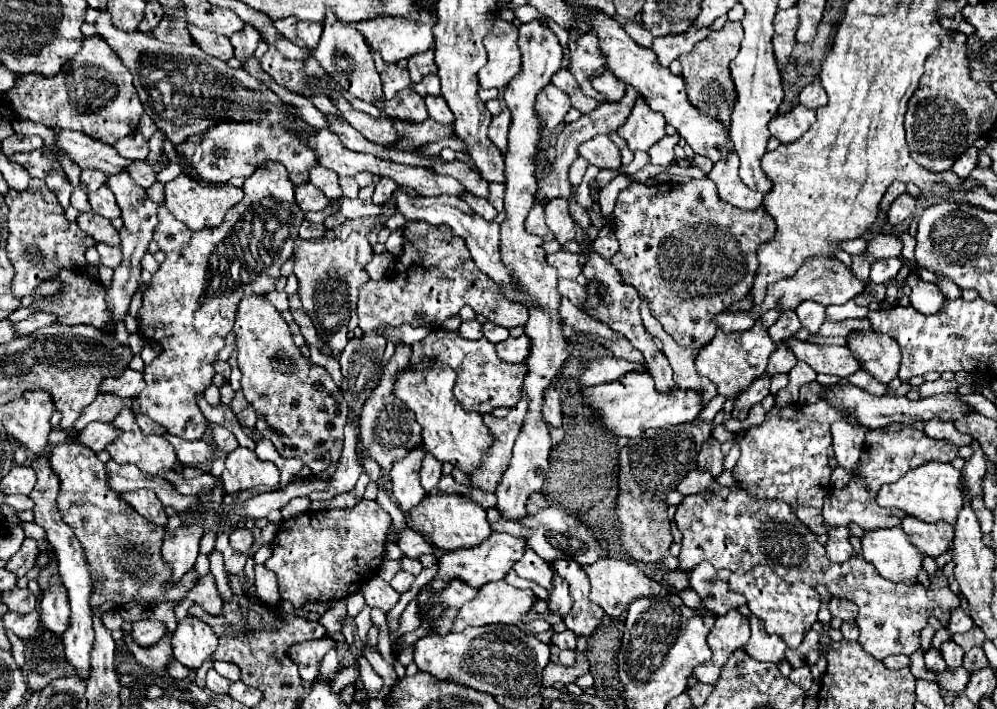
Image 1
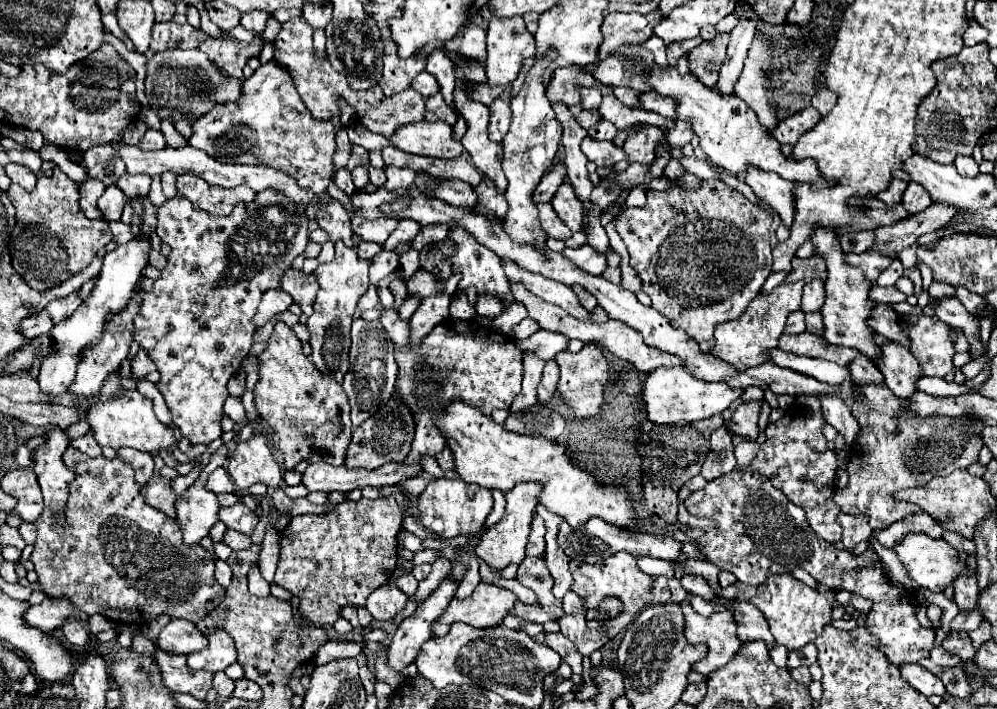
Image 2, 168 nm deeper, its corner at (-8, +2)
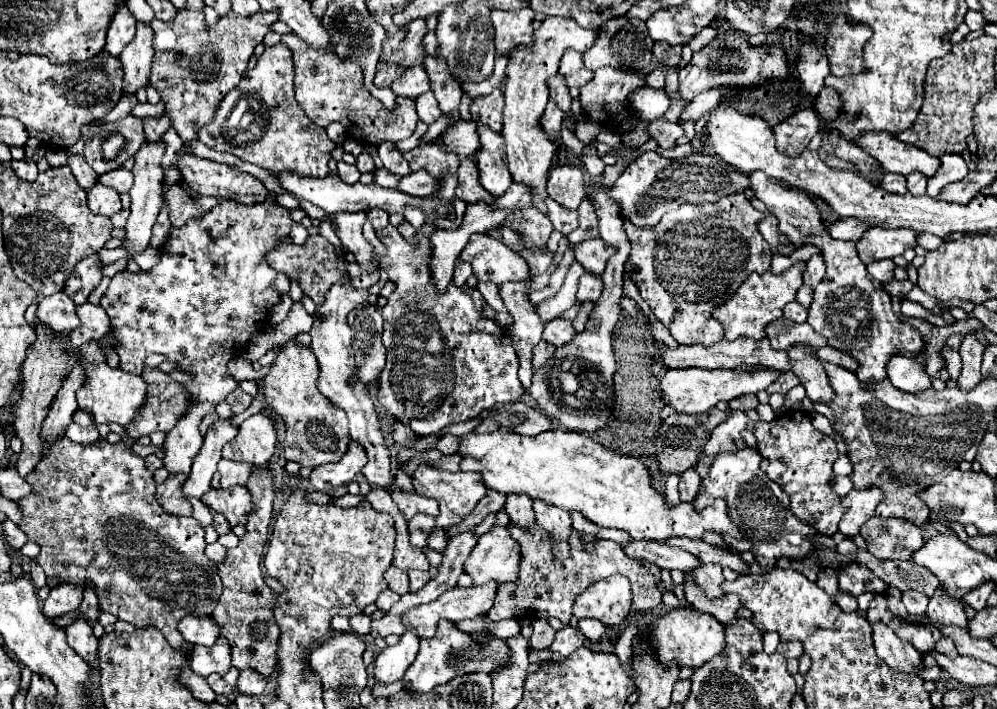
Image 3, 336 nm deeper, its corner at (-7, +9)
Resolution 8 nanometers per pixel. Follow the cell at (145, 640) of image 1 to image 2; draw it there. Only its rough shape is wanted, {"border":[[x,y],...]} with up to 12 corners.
{"border":[[171,619],[159,633],[165,653],[189,655],[207,637],[185,619]]}

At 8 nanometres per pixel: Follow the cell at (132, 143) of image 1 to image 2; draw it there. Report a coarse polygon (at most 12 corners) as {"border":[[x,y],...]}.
{"border":[[149,129],[139,143],[143,151],[167,147],[159,129]]}

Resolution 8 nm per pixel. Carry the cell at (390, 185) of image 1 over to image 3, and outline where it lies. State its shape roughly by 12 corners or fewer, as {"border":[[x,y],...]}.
{"border":[[382,142],[378,154],[384,168],[396,176],[412,174],[392,142]]}

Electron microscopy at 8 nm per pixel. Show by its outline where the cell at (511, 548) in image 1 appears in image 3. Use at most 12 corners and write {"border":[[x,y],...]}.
{"border":[[406,630],[374,660],[374,678],[392,684],[412,664],[420,638]]}

